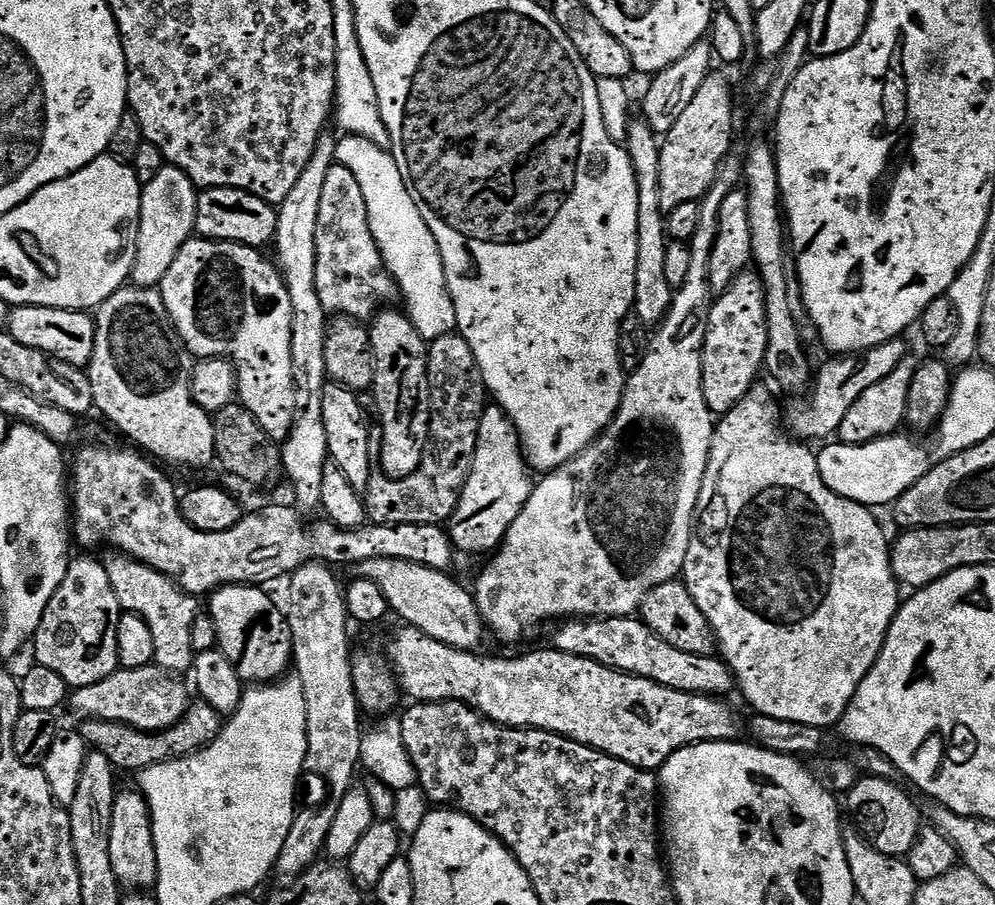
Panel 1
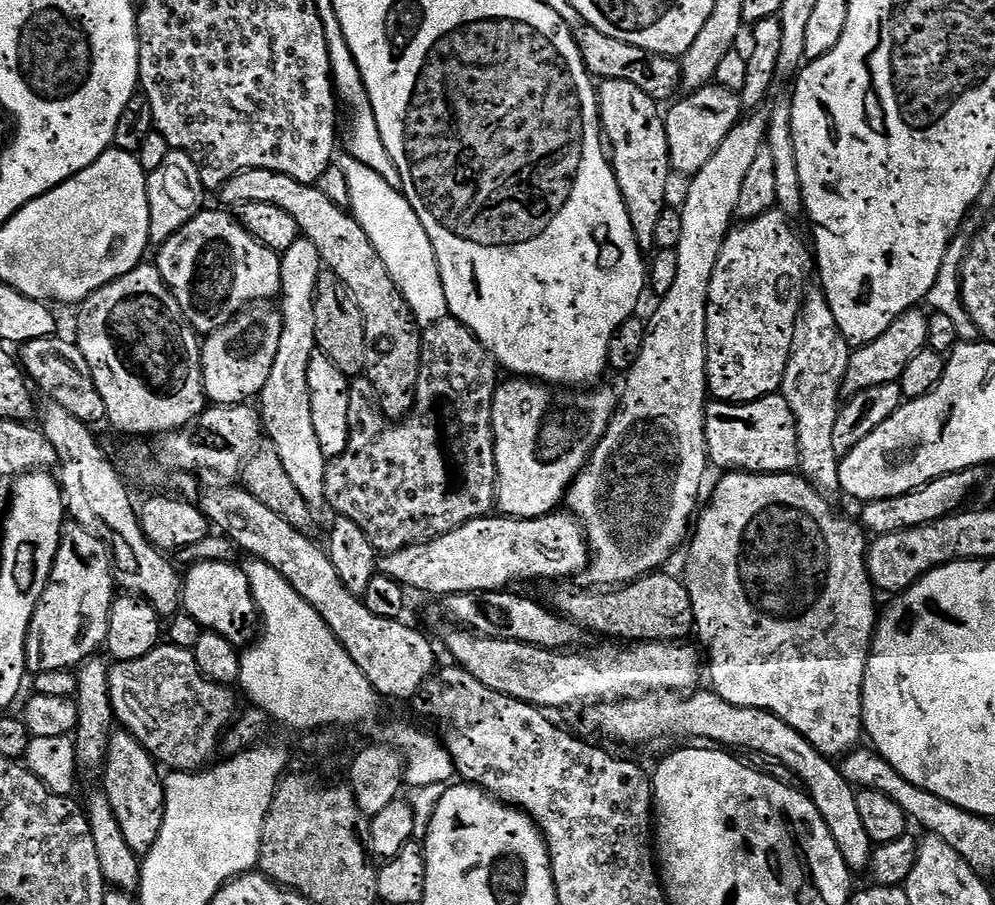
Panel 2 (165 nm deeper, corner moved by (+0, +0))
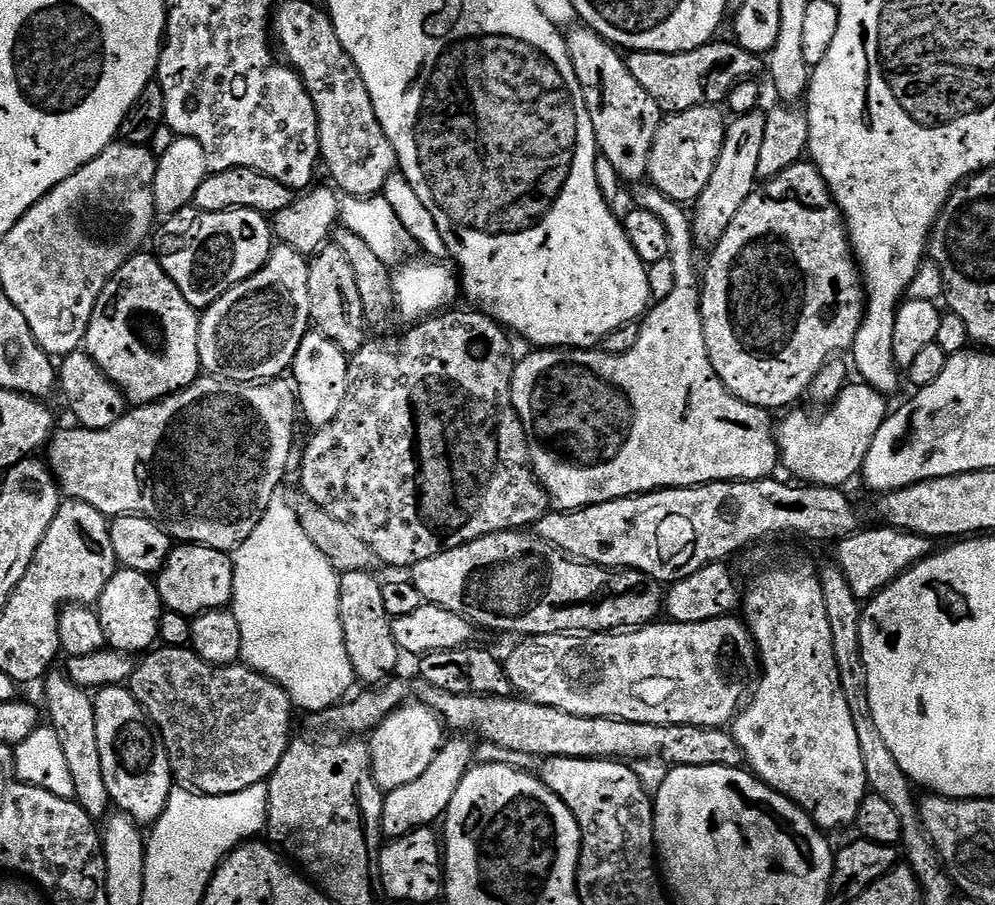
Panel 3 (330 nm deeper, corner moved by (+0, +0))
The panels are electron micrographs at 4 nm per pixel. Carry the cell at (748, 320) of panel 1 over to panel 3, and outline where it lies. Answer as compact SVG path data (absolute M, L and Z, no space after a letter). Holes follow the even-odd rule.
M801 162L801 163L799 163L799 164L795 164L795 165L794 165L794 166L790 166L790 167L789 167L789 168L787 168L787 169L786 169L786 170L782 170L782 174L778 174L778 175L777 175L777 176L776 176L776 177L775 177L775 178L773 178L773 180L766 180L766 181L763 181L763 183L761 183L761 184L760 184L760 185L759 185L759 187L757 187L757 189L756 189L756 191L754 191L754 192L752 192L752 193L751 193L751 194L750 194L750 198L746 198L746 202L742 202L742 210L738 210L738 214L734 214L734 222L730 222L730 226L729 226L729 227L728 227L728 229L727 229L727 230L726 230L726 234L722 234L722 238L721 238L721 239L720 239L720 240L719 240L719 242L718 242L718 243L717 243L717 244L716 244L716 247L715 247L715 248L713 248L713 249L711 249L711 252L710 252L710 255L709 255L709 256L712 256L712 257L710 257L710 258L709 258L709 260L708 260L708 269L706 269L706 270L705 270L705 272L704 272L704 269L703 269L703 272L702 272L702 291L701 291L701 294L700 294L700 317L701 317L701 318L702 318L702 326L703 326L703 327L704 327L704 337L705 337L705 338L706 338L706 346L707 346L707 347L708 347L708 357L709 357L709 358L710 358L710 362L711 362L711 363L712 363L712 365L713 365L713 366L714 366L714 370L715 370L715 371L716 371L716 373L717 373L717 374L718 374L718 378L719 378L719 379L720 379L720 381L721 381L721 382L722 382L722 383L724 383L724 385L726 385L726 386L727 386L727 387L728 387L728 391L729 391L729 392L731 392L731 393L732 393L732 395L734 395L734 396L737 396L737 398L738 398L738 399L739 399L739 400L741 400L741 401L742 401L742 402L746 402L746 403L747 403L747 404L753 404L753 405L754 405L754 406L758 406L758 407L759 407L759 408L766 408L766 409L769 409L769 410L775 410L775 408L784 408L784 407L785 407L785 408L784 408L784 409L787 409L787 408L788 408L788 407L789 407L789 406L792 406L792 405L788 405L788 406L787 406L787 404L792 404L792 403L794 403L794 402L795 402L795 400L796 400L796 399L798 399L798 398L799 398L799 396L801 396L801 397L803 397L803 396L804 396L804 395L805 395L805 393L807 393L807 391L808 391L808 387L809 387L809 386L810 386L810 382L814 382L814 378L815 378L815 377L816 377L816 375L817 375L817 374L818 374L818 370L822 370L822 366L823 366L823 365L824 365L824 364L826 364L826 363L828 363L828 361L829 361L829 359L830 359L830 358L832 358L832 357L835 357L835 356L836 356L836 355L837 355L837 354L844 354L844 353L847 353L847 352L848 352L848 351L849 351L849 349L851 349L851 346L852 346L852 343L853 343L853 342L854 342L854 338L855 338L855 337L856 337L856 335L857 335L857 334L858 334L858 326L859 326L859 325L860 325L860 321L861 321L861 320L863 320L863 319L864 319L864 305L865 305L865 303L866 303L866 293L865 293L865 290L864 290L864 285L863 285L863 283L862 283L862 277L861 277L861 274L860 274L860 270L859 270L859 267L858 267L858 265L857 265L857 263L856 263L856 261L855 261L855 259L854 259L854 257L853 257L853 255L852 255L852 245L851 245L851 244L849 244L849 243L848 243L848 230L847 230L847 228L845 228L845 227L844 227L844 217L843 217L843 216L841 216L841 215L840 215L840 207L838 207L838 206L837 206L837 204L836 204L836 201L835 201L835 200L833 200L833 199L832 199L832 193L831 193L831 192L829 192L829 190L828 190L828 183L827 183L827 182L826 182L826 181L824 181L824 179L823 179L823 178L822 178L822 174L821 174L821 173L820 173L820 171L818 171L818 169L816 169L816 166L815 166L815 164L813 164L813 163L811 163L811 162Z

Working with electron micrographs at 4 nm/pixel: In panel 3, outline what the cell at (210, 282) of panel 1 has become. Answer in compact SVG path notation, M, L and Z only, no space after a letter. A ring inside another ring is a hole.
M189 206L167 217L163 223L154 236L154 255L164 273L178 286L182 298L197 310L209 308L226 294L226 290L255 274L274 247L274 228L269 217L245 208L229 212L198 212Z

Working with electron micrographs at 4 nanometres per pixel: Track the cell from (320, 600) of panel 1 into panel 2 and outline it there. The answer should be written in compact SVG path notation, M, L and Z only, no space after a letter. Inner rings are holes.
M303 238L294 242L290 250L280 256L280 291L278 307L282 314L282 339L278 341L278 355L270 378L258 397L258 411L263 431L270 439L270 447L282 458L290 482L294 482L298 494L314 510L325 507L324 477L326 457L318 446L318 434L314 431L314 418L310 414L310 386L306 382L306 370L310 370L310 358L318 350L314 330L314 302L316 287L322 271L320 255L314 250L314 242Z

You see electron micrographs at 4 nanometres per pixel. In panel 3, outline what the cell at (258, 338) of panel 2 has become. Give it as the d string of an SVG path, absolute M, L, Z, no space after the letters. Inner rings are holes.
M277 243L268 260L255 274L226 290L222 298L203 309L198 334L201 369L207 375L218 376L222 380L236 380L240 384L267 382L283 377L291 369L294 354L298 354L298 346L302 346L302 338L310 331L311 324L308 260L298 250Z

